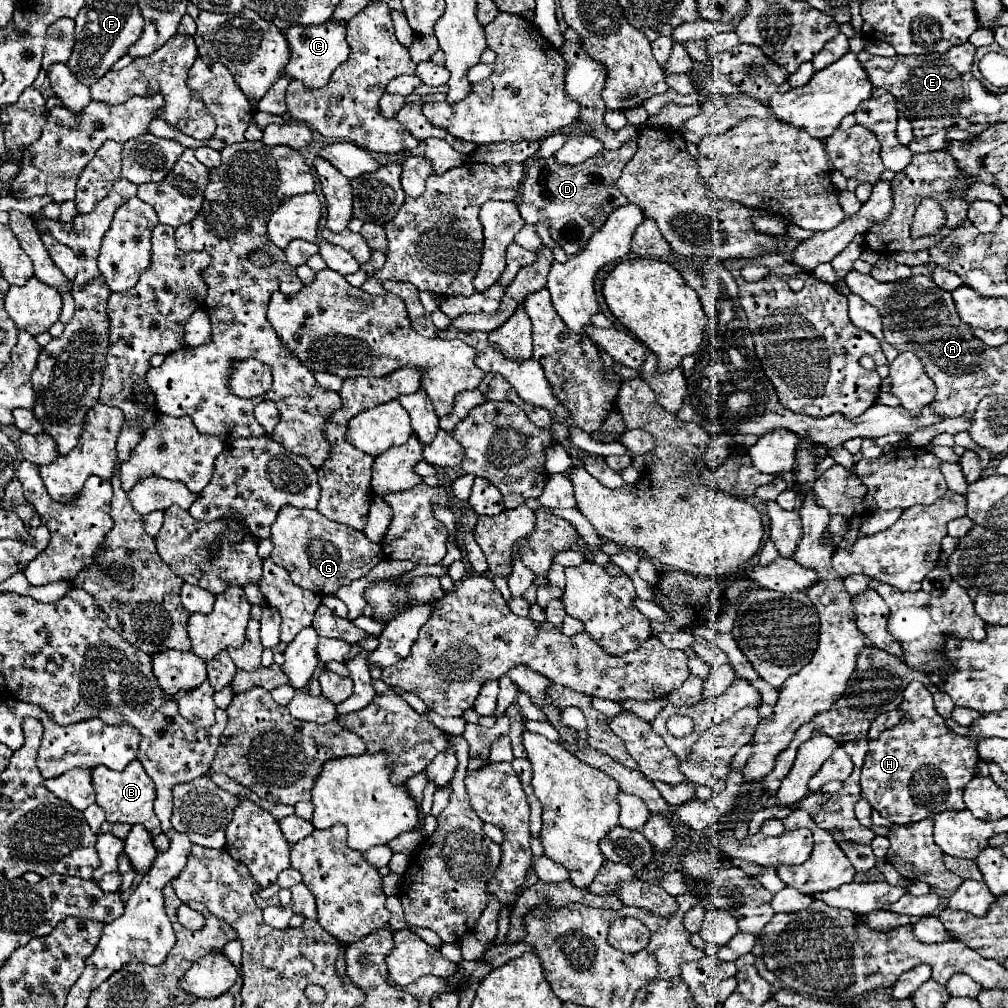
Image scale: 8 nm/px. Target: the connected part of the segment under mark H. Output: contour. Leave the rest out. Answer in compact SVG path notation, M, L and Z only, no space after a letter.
M913 682L905 688L899 710L903 714L901 722L881 732L877 740L869 740L869 752L861 768L861 794L883 818L895 824L911 824L923 818L931 818L933 814L943 810L965 810L963 788L975 776L975 766L979 762L977 742L955 734L945 724L945 720L937 714L933 706L929 690L921 682Z

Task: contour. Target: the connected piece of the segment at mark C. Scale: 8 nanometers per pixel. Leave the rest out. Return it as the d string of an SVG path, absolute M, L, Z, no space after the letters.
M329 20L321 26L291 26L285 32L291 46L291 62L285 66L285 74L301 80L309 88L323 88L335 68L349 58L349 42L347 42L347 24Z

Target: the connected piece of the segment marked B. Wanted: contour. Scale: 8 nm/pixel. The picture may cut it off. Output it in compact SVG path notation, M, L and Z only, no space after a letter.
M139 760L127 764L125 770L115 772L107 766L93 768L93 788L97 794L97 804L105 810L107 822L129 822L129 824L143 824L151 836L161 834L159 818L153 814L153 780L145 774L145 768Z

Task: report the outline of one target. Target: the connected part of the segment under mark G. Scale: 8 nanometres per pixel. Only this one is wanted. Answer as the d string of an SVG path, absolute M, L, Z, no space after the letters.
M283 506L279 510L277 520L271 526L271 542L273 562L283 566L297 586L307 588L319 596L335 594L341 586L365 576L375 564L383 560L381 546L369 542L363 532L327 520L317 510L297 510L293 506Z

